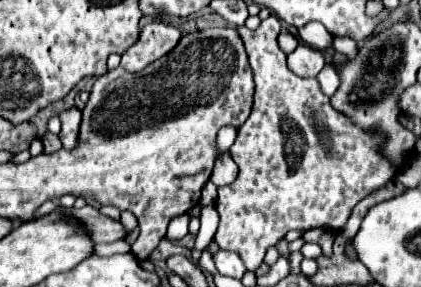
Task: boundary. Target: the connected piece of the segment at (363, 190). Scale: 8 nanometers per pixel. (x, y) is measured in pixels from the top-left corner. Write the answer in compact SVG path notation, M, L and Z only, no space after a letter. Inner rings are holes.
M275 16L263 20L257 30L249 30L245 26L237 28L253 70L255 100L251 116L237 128L235 144L229 150L231 158L239 166L239 176L231 186L219 188L215 208L221 222L215 232L215 242L221 250L237 252L247 270L257 270L267 248L275 246L289 230L343 230L353 206L371 192L383 188L397 172L397 166L387 162L387 158L383 158L377 150L379 142L383 142L381 134L371 134L353 126L345 114L331 108L329 98L319 90L315 78L301 80L287 70L285 52L277 46L279 30L281 22Z

